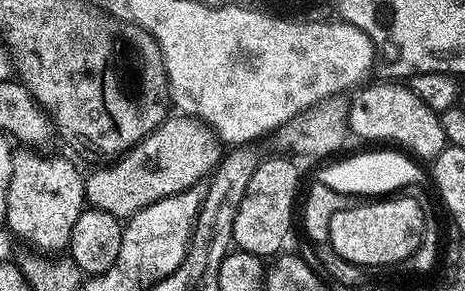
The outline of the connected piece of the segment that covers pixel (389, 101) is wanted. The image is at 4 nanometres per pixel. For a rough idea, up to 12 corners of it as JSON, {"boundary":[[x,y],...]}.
{"boundary":[[409,85],[363,86],[351,132],[433,161],[448,145]]}

